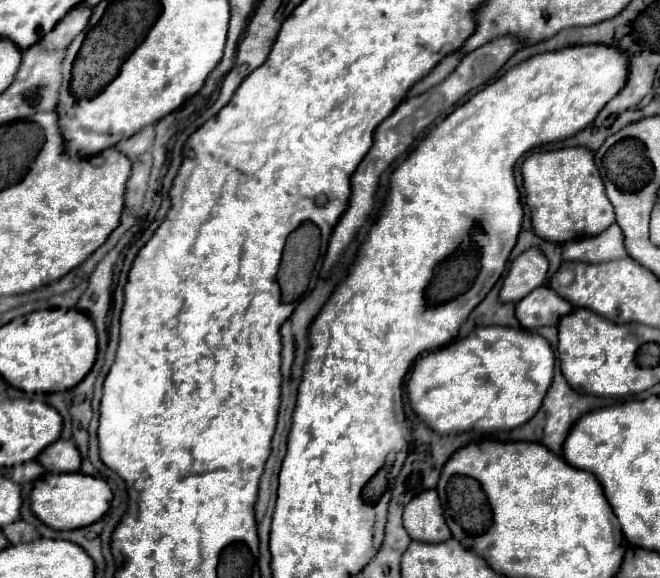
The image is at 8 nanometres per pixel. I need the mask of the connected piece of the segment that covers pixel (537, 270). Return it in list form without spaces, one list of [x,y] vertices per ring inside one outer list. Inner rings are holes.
[[[536,248],[526,250],[512,262],[508,276],[504,278],[500,290],[500,302],[516,304],[524,296],[528,296],[534,288],[544,284],[546,272],[548,272],[548,260],[542,256],[542,252]]]

